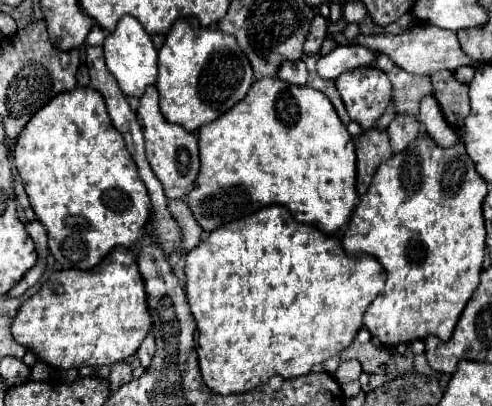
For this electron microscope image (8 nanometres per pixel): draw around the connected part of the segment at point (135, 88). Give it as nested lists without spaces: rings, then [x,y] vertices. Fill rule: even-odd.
[[[122,17],[116,31],[110,33],[104,41],[104,57],[106,57],[106,65],[108,71],[116,77],[120,89],[130,95],[130,97],[142,97],[146,87],[156,83],[158,77],[158,51],[152,43],[152,37],[144,31],[144,27],[140,25],[140,21],[136,17]]]

